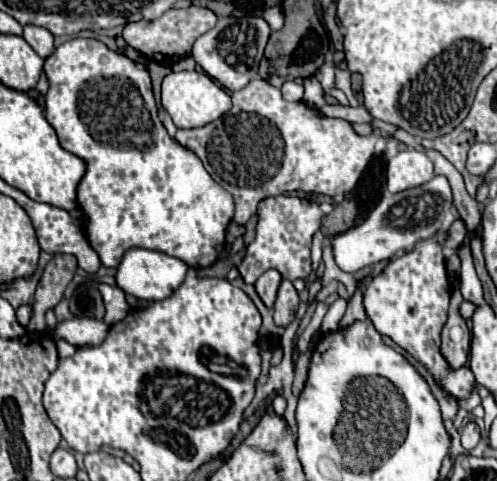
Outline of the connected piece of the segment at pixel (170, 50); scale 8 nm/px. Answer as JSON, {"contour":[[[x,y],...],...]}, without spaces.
{"contour":[[[189,6],[189,8],[179,8],[179,10],[167,10],[161,18],[151,20],[151,22],[139,20],[139,22],[127,24],[123,30],[123,38],[131,48],[149,56],[151,60],[157,60],[161,64],[173,64],[173,62],[189,56],[193,42],[201,34],[211,30],[215,24],[217,24],[217,16],[211,10]]]}

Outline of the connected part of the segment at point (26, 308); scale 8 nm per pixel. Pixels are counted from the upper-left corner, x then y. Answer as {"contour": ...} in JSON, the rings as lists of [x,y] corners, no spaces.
{"contour":[[[23,304],[23,306],[19,306],[19,308],[15,310],[15,316],[17,316],[17,322],[19,322],[23,328],[27,328],[27,326],[29,326],[29,320],[31,320],[31,316],[33,316],[33,308],[31,308],[31,304]]]}

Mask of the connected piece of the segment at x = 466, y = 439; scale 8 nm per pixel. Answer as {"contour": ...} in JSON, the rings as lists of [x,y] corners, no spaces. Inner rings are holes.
{"contour":[[[469,422],[463,432],[461,432],[461,444],[465,450],[473,450],[481,440],[481,434],[479,434],[479,426],[475,422]]]}

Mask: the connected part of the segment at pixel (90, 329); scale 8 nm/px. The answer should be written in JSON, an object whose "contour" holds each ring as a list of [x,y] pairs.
{"contour":[[[69,318],[63,322],[57,322],[51,330],[55,338],[61,338],[77,348],[85,346],[97,346],[105,340],[109,326],[105,326],[101,320],[95,318]]]}

